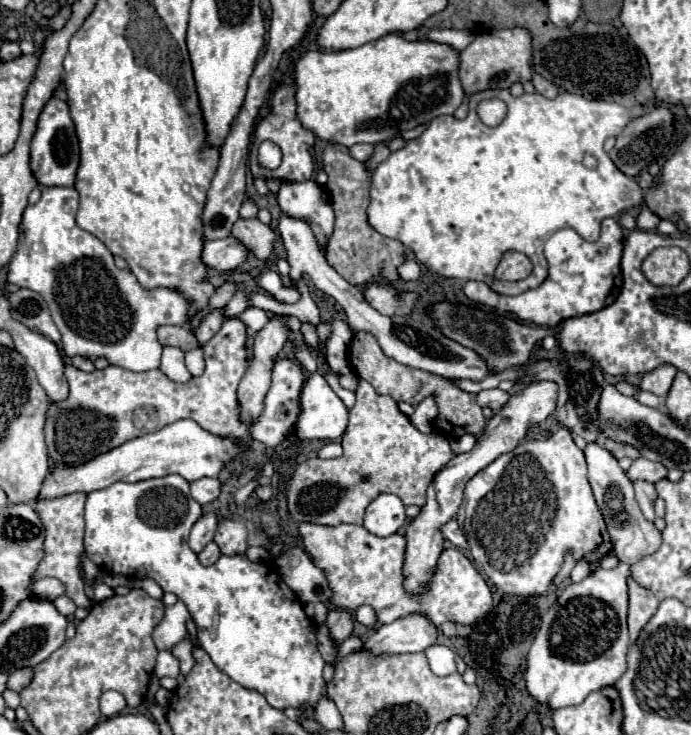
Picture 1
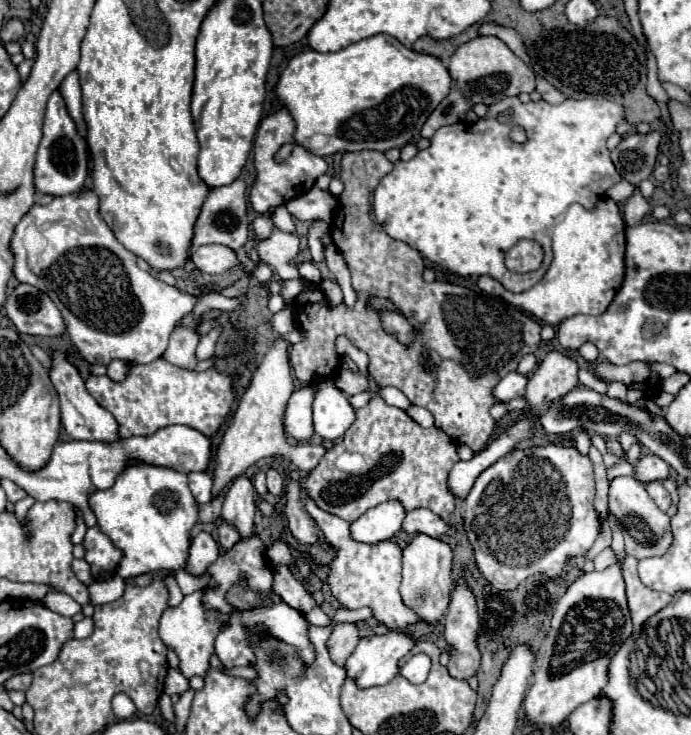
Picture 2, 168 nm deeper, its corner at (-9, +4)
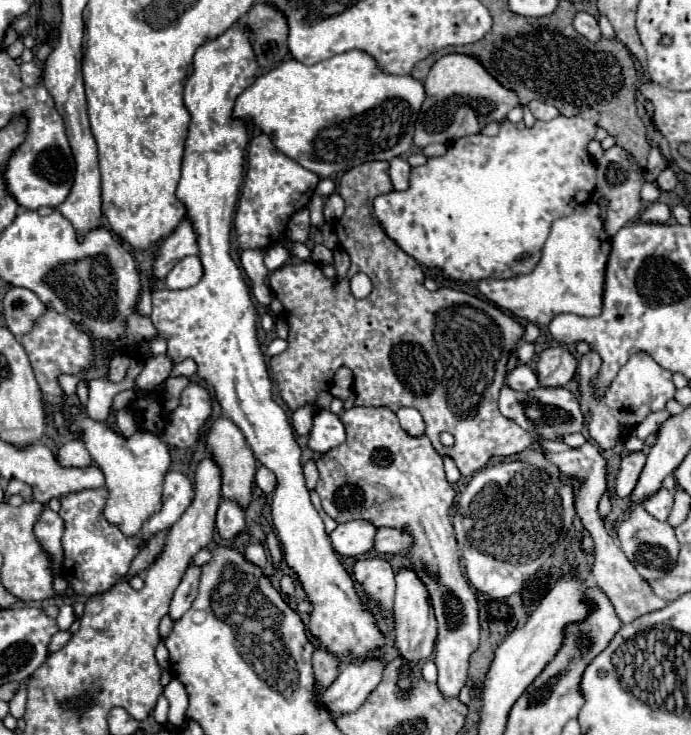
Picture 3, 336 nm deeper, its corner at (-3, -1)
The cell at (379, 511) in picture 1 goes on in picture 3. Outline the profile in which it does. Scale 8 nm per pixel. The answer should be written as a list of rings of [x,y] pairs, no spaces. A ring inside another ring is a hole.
[[[351,520],[339,524],[331,534],[331,544],[341,556],[361,556],[371,550],[377,528],[363,520]]]

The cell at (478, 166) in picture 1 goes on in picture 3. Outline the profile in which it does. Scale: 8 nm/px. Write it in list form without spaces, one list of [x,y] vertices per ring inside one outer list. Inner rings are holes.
[[[585,110],[581,112],[579,116],[573,116],[573,118],[567,118],[567,116],[557,116],[555,120],[549,120],[549,122],[535,122],[533,128],[529,130],[517,130],[515,124],[511,124],[509,120],[503,120],[501,122],[501,130],[497,136],[489,138],[489,136],[483,136],[483,134],[477,134],[477,136],[465,136],[465,138],[459,138],[457,142],[453,142],[447,150],[445,156],[441,158],[429,158],[429,162],[425,166],[417,166],[411,170],[411,186],[409,190],[405,192],[389,192],[389,194],[383,194],[379,196],[375,202],[373,202],[373,208],[375,208],[375,216],[379,218],[381,226],[385,228],[387,236],[397,242],[409,256],[413,256],[421,266],[427,266],[427,268],[441,268],[449,278],[453,280],[461,280],[461,282],[469,282],[469,280],[483,280],[483,278],[513,278],[513,276],[519,276],[519,274],[529,274],[539,258],[541,258],[541,250],[543,250],[543,244],[549,236],[549,230],[551,230],[551,224],[553,220],[557,218],[563,218],[563,216],[569,216],[575,206],[579,204],[579,198],[587,200],[595,188],[595,164],[587,152],[587,144],[593,140],[593,134],[597,130],[597,118],[599,114],[595,110]]]

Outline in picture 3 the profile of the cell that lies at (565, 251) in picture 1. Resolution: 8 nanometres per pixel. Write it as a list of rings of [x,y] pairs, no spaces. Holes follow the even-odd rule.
[[[585,202],[565,218],[559,218],[551,226],[551,234],[543,246],[541,260],[531,274],[521,274],[517,278],[485,278],[479,282],[479,292],[485,294],[499,308],[509,310],[517,318],[533,322],[537,326],[547,326],[557,314],[577,314],[577,316],[599,316],[603,306],[603,284],[605,284],[605,264],[611,252],[609,236],[605,234],[603,222],[599,218],[599,206],[595,202]]]

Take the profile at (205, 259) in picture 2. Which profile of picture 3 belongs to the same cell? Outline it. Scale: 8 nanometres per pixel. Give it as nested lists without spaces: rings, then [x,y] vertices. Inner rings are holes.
[[[187,256],[183,260],[179,260],[173,270],[167,274],[165,278],[165,286],[167,290],[185,290],[189,286],[195,286],[203,276],[201,270],[201,262],[197,256]]]

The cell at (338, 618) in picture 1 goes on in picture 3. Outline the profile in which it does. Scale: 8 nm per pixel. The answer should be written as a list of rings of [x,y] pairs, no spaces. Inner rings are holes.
[[[315,650],[313,654],[313,674],[315,674],[315,684],[317,684],[317,694],[321,694],[323,690],[327,690],[333,680],[339,674],[339,662],[333,654],[325,652],[325,650]]]

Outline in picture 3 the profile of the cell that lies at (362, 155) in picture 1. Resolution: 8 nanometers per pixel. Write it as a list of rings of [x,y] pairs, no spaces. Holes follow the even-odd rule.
[[[393,158],[389,164],[391,164],[389,176],[391,176],[393,188],[395,190],[407,190],[409,188],[409,170],[411,170],[409,162],[403,158]]]

